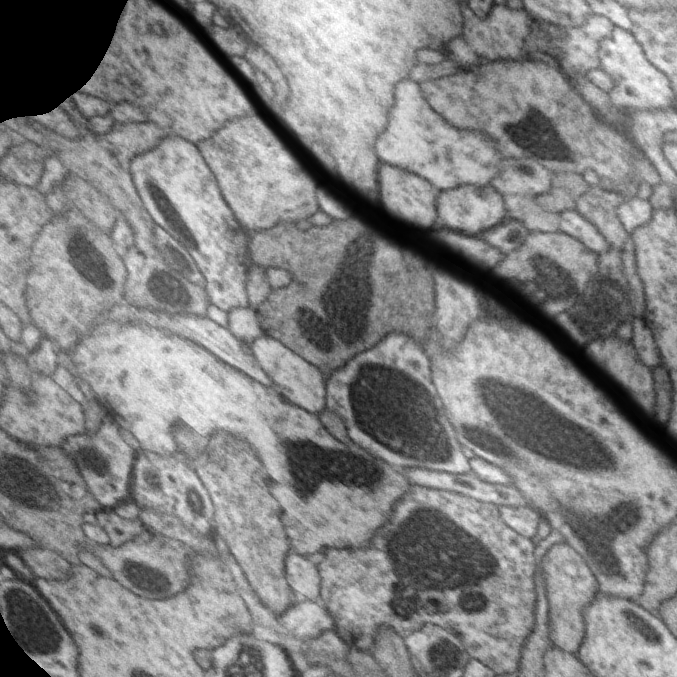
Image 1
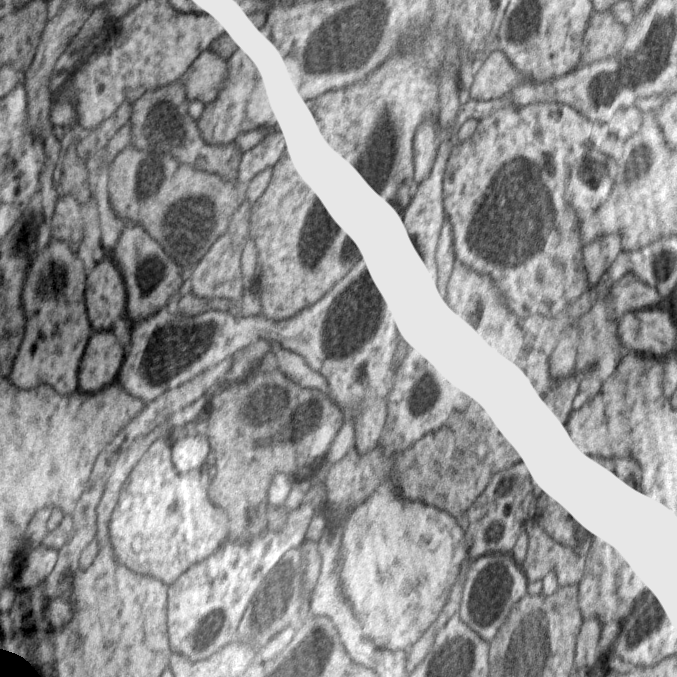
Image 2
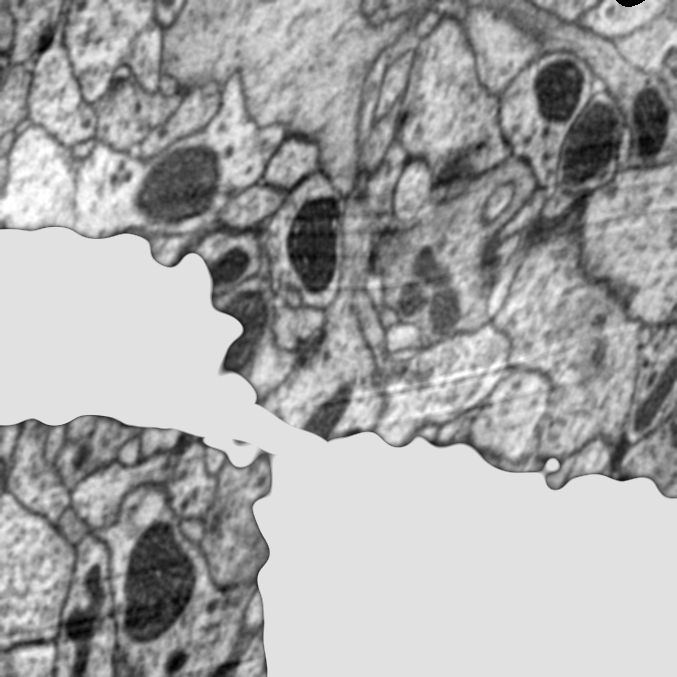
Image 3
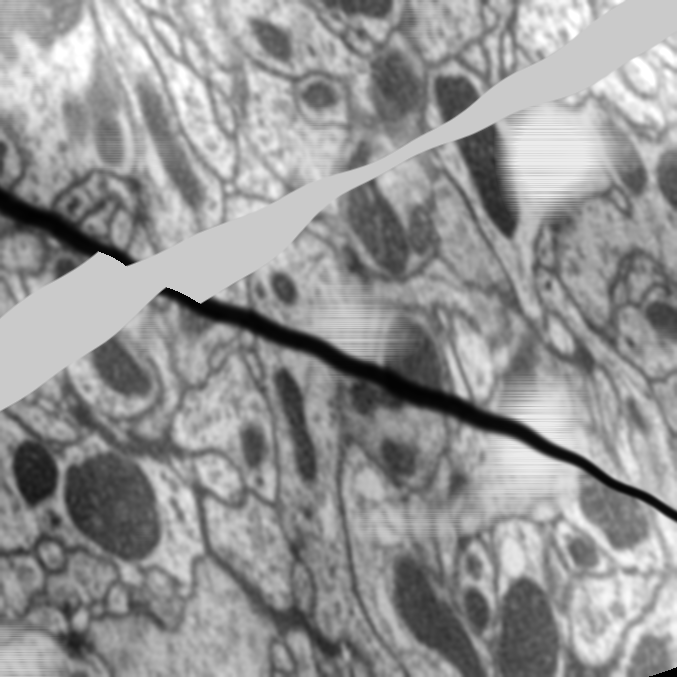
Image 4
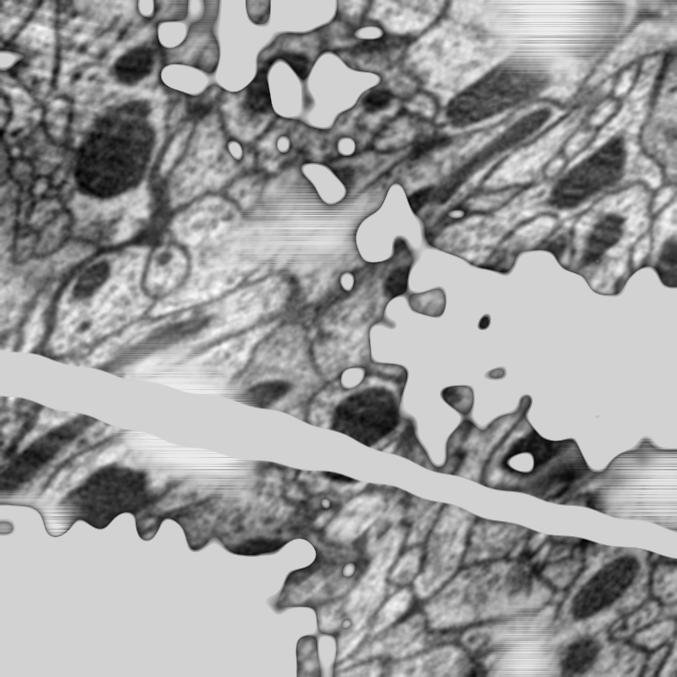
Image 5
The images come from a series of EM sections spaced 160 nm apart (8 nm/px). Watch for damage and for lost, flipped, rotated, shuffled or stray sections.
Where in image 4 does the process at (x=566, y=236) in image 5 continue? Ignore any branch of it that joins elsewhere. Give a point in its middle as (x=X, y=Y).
(x=323, y=100)

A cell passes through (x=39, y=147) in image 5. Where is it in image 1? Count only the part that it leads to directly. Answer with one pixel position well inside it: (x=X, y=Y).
(x=503, y=32)

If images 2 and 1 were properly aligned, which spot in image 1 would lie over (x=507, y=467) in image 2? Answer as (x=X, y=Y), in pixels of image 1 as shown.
(x=208, y=519)

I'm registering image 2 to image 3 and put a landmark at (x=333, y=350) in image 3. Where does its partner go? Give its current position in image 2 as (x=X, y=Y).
(x=266, y=301)

